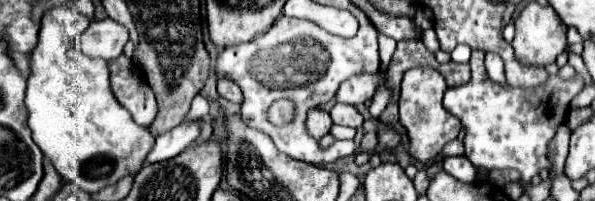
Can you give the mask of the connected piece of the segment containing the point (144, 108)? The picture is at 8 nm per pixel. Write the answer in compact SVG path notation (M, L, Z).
M119 56L109 62L109 70L111 90L119 104L131 112L139 126L149 126L157 116L157 102L137 66L129 58Z

